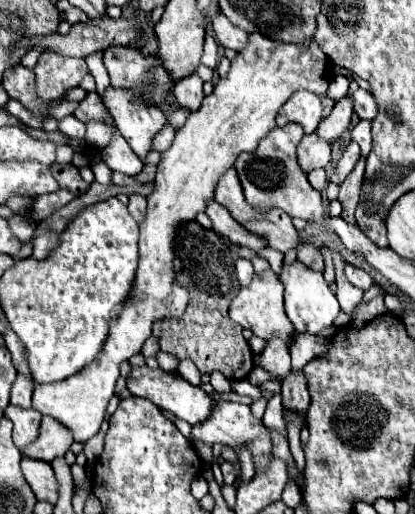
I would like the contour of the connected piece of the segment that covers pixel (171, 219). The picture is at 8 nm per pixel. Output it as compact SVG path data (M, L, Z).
M252 33L246 49L238 53L226 79L214 87L212 95L204 97L200 109L186 119L186 123L178 129L170 149L162 153L162 161L158 163L156 171L156 191L148 197L146 219L140 223L140 259L134 281L134 299L140 307L124 305L118 311L110 325L110 335L104 343L104 349L90 363L90 367L70 377L70 381L34 387L34 409L68 427L74 435L74 441L86 443L100 431L108 401L114 395L116 379L120 377L118 367L134 353L140 353L144 341L152 335L152 323L164 317L180 317L189 303L188 292L175 282L172 267L172 237L176 227L194 219L198 211L204 211L206 203L214 199L218 177L222 177L234 165L240 153L254 151L258 141L276 129L276 113L292 93L306 89L316 95L326 95L328 77L318 73L318 57L326 55L316 43L278 43L262 37L260 33Z

